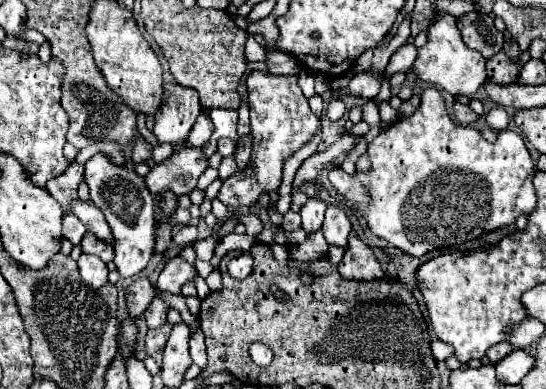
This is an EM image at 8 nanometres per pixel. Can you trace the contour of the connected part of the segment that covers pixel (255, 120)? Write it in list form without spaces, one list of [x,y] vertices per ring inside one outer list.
[[[252,71],[248,81],[248,105],[250,105],[250,135],[252,135],[252,155],[244,169],[238,169],[226,181],[218,199],[226,207],[252,207],[264,193],[280,189],[284,161],[302,149],[320,129],[320,119],[308,107],[308,99],[298,87],[298,77],[294,75],[264,75]]]

